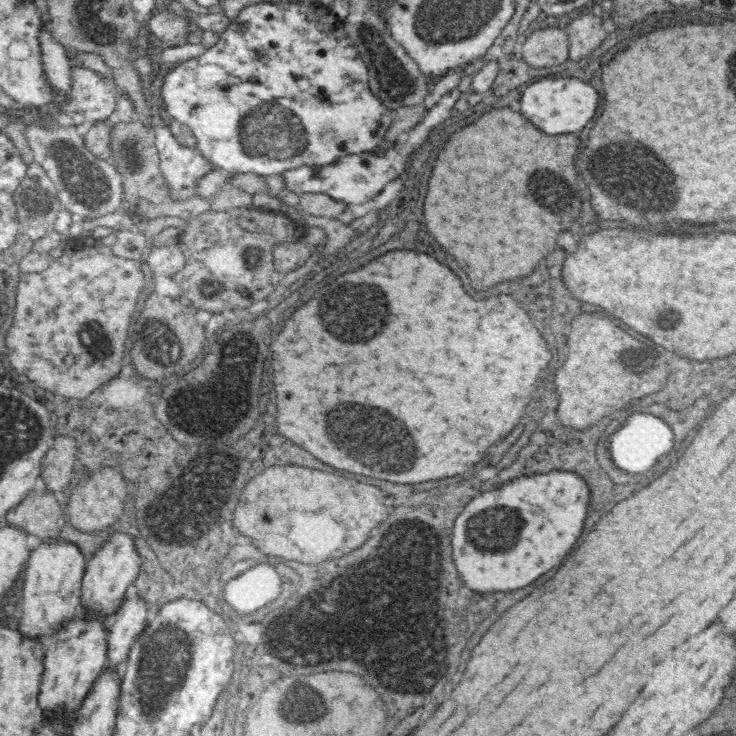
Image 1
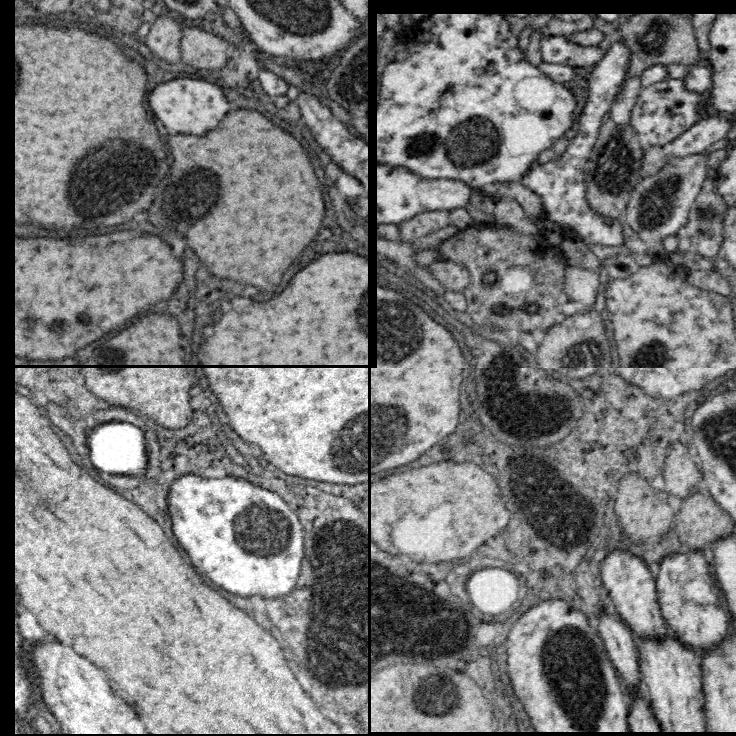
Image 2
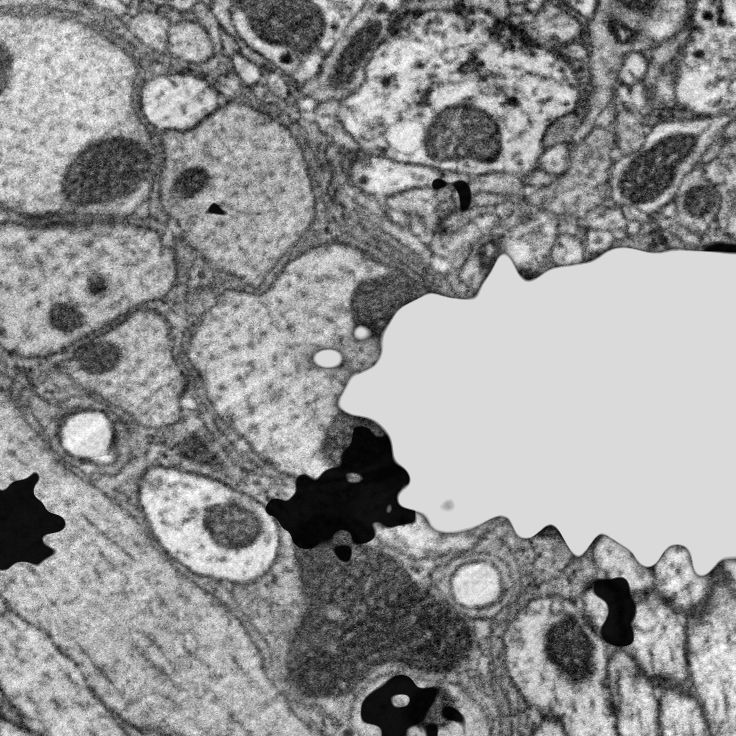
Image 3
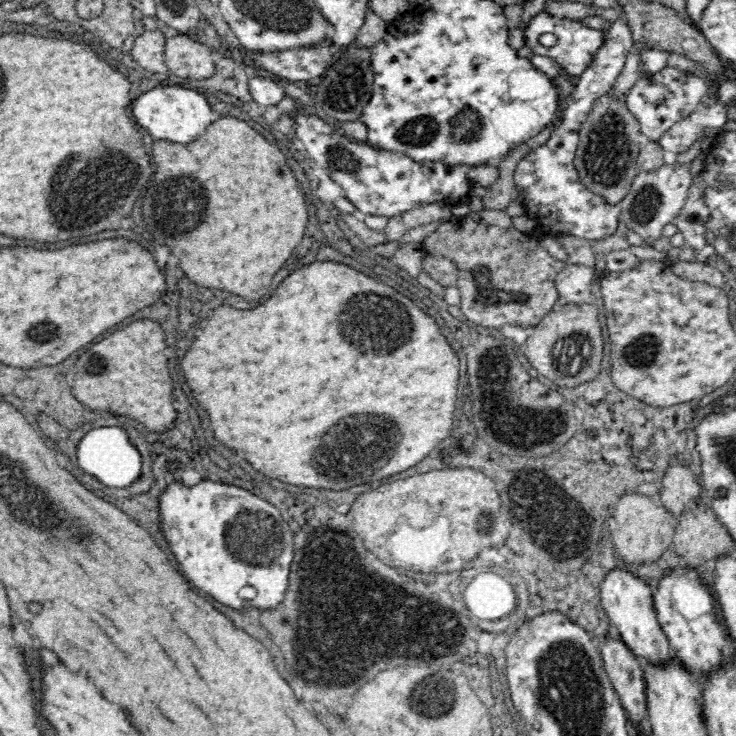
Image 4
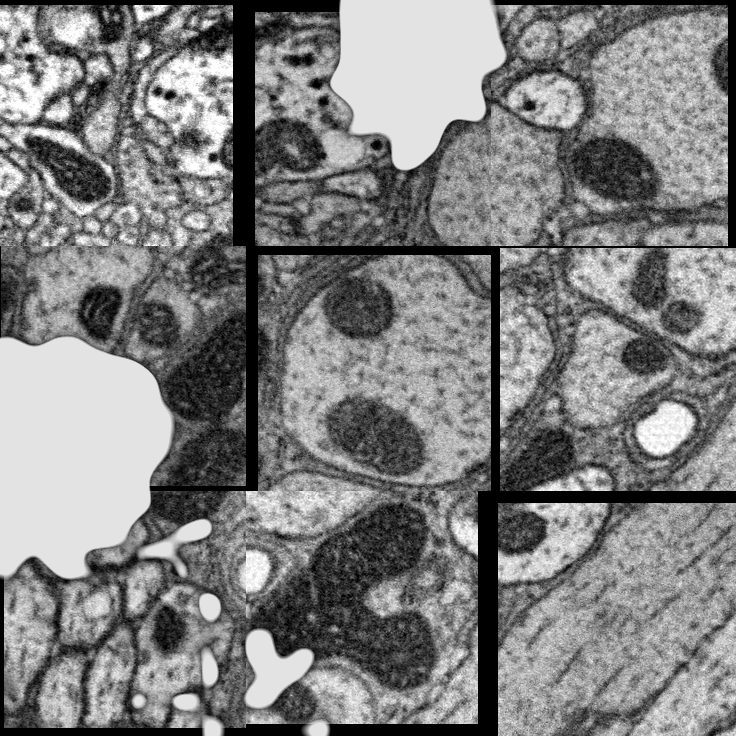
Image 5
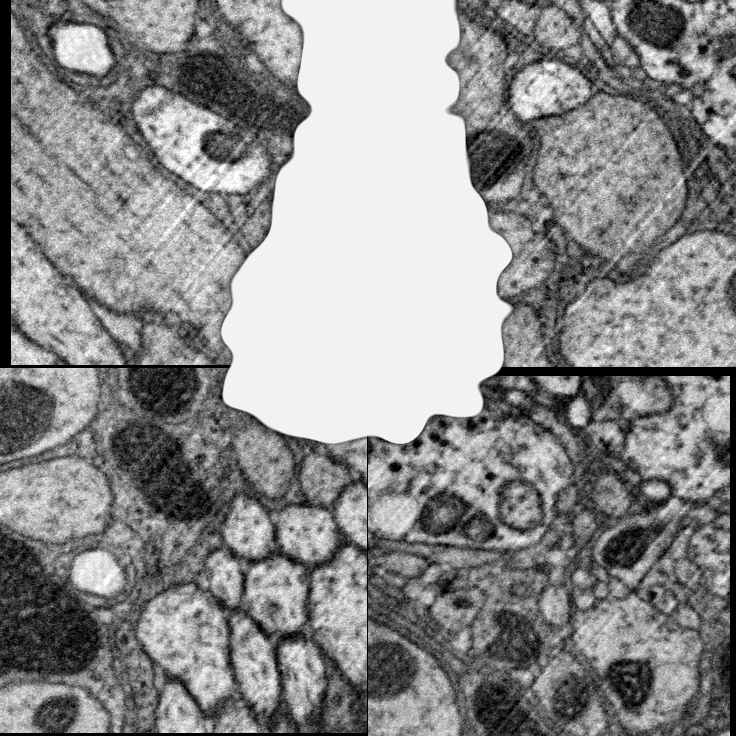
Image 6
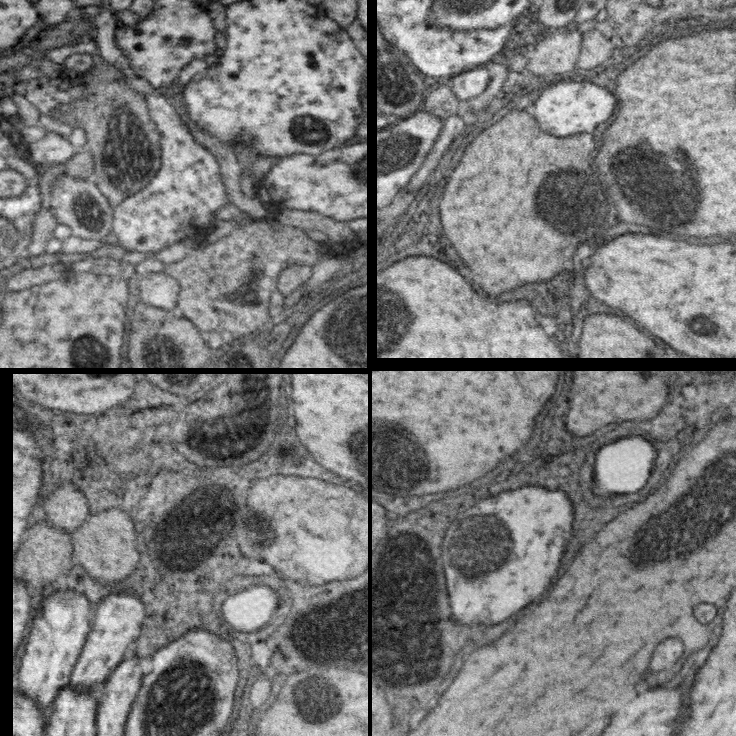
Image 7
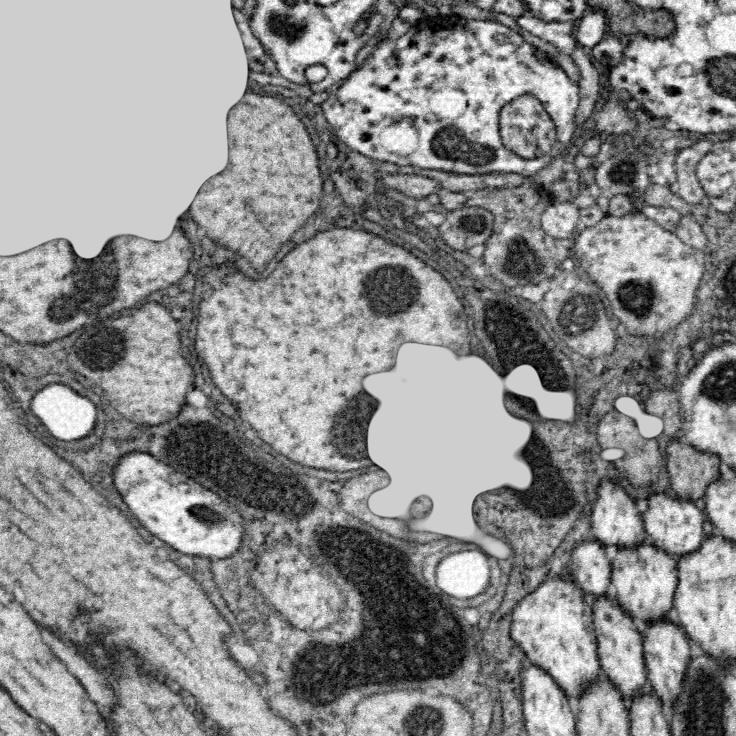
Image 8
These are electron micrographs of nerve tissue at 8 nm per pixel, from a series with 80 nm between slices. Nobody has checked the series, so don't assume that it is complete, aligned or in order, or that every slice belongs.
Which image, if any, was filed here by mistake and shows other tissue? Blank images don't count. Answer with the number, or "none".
none

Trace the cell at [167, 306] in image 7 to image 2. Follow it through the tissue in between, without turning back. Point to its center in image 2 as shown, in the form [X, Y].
[582, 286]

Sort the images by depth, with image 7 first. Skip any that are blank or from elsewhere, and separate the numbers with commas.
7, 4, 2, 1, 3, 5, 6, 8

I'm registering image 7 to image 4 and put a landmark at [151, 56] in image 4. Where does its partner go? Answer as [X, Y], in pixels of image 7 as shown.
[592, 46]

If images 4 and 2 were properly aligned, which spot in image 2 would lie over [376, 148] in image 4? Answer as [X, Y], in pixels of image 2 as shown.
[385, 161]

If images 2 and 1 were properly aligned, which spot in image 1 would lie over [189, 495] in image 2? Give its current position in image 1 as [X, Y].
[561, 497]

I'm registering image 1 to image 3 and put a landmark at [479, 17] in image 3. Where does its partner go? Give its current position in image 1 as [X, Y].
[256, 17]

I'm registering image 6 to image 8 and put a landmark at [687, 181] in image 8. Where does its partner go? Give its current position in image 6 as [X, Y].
[680, 557]

